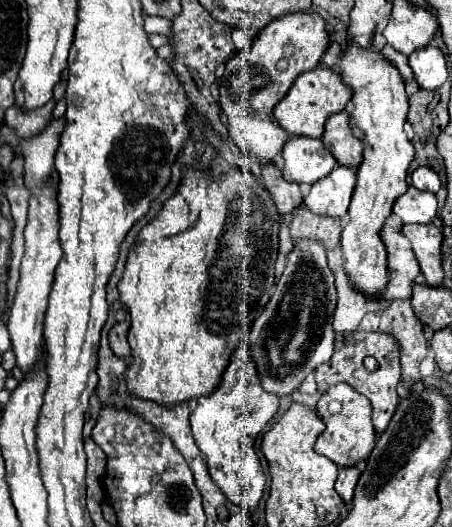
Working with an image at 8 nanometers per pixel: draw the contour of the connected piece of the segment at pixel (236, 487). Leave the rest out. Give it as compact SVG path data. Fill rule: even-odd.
M240 340L238 348L230 358L228 368L222 374L220 386L210 396L198 398L196 408L190 414L192 436L198 450L204 454L208 462L210 476L216 480L216 484L220 484L220 490L234 504L240 504L246 510L254 510L264 492L266 476L260 468L254 444L258 434L278 412L278 406L280 398L272 396L260 386L256 362L252 360L246 342Z

